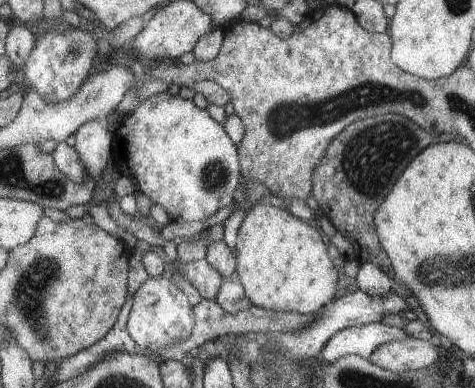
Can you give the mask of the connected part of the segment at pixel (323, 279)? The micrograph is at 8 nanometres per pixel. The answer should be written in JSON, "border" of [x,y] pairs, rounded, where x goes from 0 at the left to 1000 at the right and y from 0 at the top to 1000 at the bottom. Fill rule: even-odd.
{"border":[[[560,518],[535,526],[512,559],[488,649],[497,665],[493,716],[539,791],[651,812],[691,781],[707,750],[707,698],[669,595]]]}

